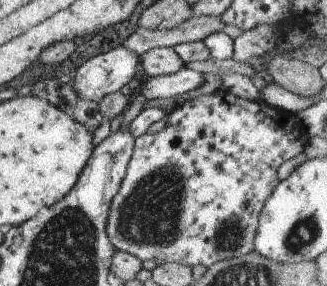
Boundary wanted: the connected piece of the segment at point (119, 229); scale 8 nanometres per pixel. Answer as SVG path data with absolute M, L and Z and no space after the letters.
M224 90L210 95L201 95L182 104L172 113L167 114L168 123L162 132L158 134L141 135L135 139L135 146L130 163L127 167L127 174L111 203L109 218L105 229L113 248L132 254L140 261L156 260L159 264L164 262L179 262L187 266L204 265L205 267L213 266L215 263L225 259L242 257L249 254L255 249L254 240L257 236L259 226L259 215L266 200L272 195L272 192L279 184L277 172L279 166L298 156L305 151L309 137L306 134L304 126L301 124L298 116L293 113L273 108L262 101L250 101L237 98L230 92Z

